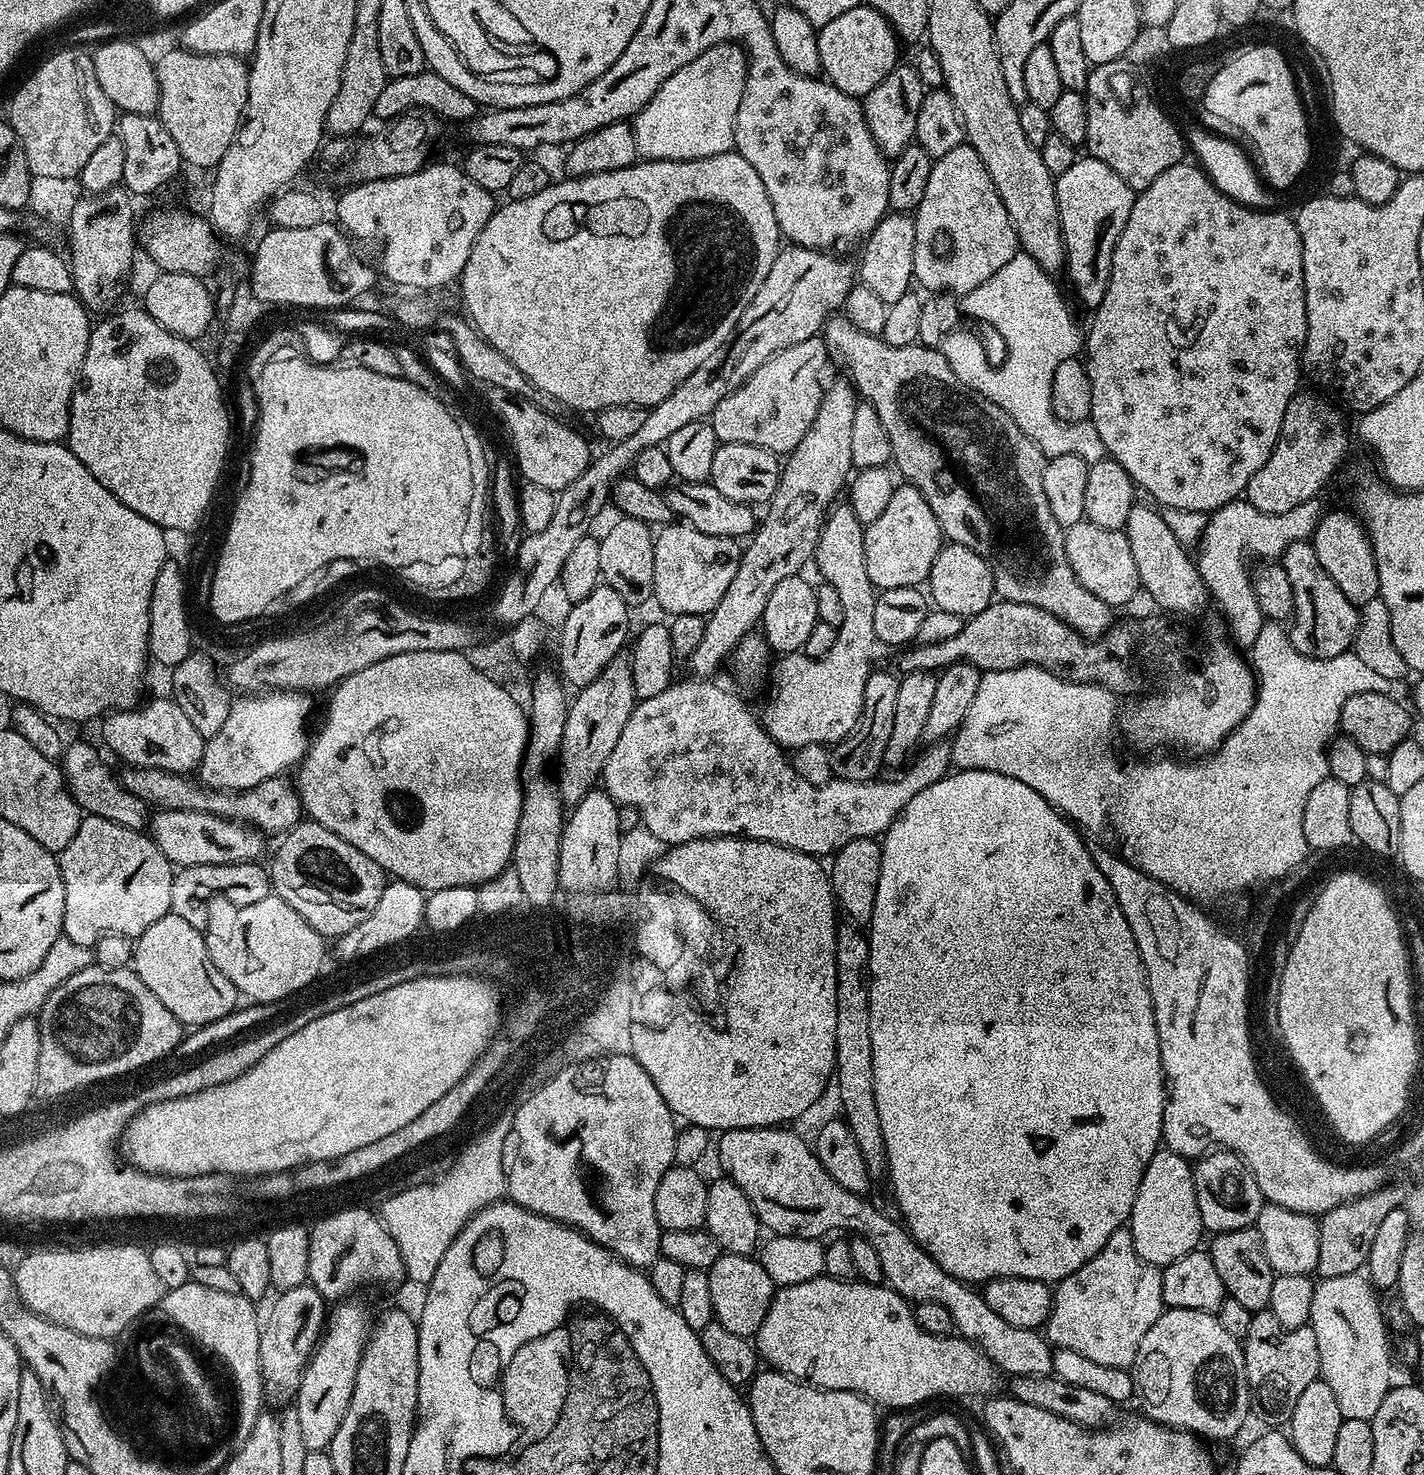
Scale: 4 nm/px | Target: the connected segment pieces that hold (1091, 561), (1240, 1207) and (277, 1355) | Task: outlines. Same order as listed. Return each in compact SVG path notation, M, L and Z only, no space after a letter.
M1088 520L1070 526L1064 533L1064 554L1078 582L1102 602L1113 606L1128 604L1141 591L1137 567L1133 553L1123 530L1115 532L1102 526L1094 526Z
M1212 1150L1195 1161L1192 1170L1194 1194L1198 1198L1198 1214L1202 1214L1202 1222L1209 1233L1229 1232L1251 1228L1256 1223L1258 1214L1265 1206L1264 1195L1258 1186L1251 1170L1244 1165L1244 1161L1227 1150Z
M309 1283L280 1292L277 1297L260 1330L260 1361L265 1401L269 1405L285 1406L295 1401L302 1374L326 1331L326 1301Z

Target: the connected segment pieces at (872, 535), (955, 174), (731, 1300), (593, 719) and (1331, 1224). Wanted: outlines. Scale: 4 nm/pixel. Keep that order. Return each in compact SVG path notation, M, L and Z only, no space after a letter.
M904 482L890 494L890 503L885 512L874 518L872 524L864 530L864 545L866 546L866 574L870 574L870 582L878 590L885 588L914 588L927 581L930 570L934 566L934 558L938 558L942 547L942 533L934 510L926 502L920 491L913 484Z
M967 142L954 146L950 154L935 157L930 170L930 182L926 182L926 194L914 213L916 237L914 238L914 270L912 275L917 285L929 288L929 293L951 293L962 298L970 290L978 290L986 278L991 278L1014 258L1018 251L1016 231L1002 206L1002 198L990 178L990 170L978 158Z
M724 1252L708 1268L710 1278L710 1299L714 1301L715 1323L726 1326L733 1334L755 1337L762 1326L762 1318L766 1318L766 1310L770 1310L770 1302L774 1295L774 1285L770 1274L761 1266L755 1255L743 1256L733 1252Z
M622 650L614 654L602 674L598 674L594 682L579 689L575 695L571 697L568 706L566 730L562 730L556 776L560 797L568 810L575 808L578 802L582 802L582 798L586 798L588 792L597 787L604 774L606 758L614 754L614 746L618 746L618 738L638 703L634 690L631 651Z
M1388 1182L1370 1194L1347 1200L1345 1204L1334 1206L1334 1210L1324 1213L1318 1220L1320 1229L1316 1272L1326 1280L1357 1275L1367 1265L1370 1245L1374 1242L1378 1226L1386 1219L1386 1214L1390 1214L1390 1210L1399 1208L1404 1203L1403 1186Z

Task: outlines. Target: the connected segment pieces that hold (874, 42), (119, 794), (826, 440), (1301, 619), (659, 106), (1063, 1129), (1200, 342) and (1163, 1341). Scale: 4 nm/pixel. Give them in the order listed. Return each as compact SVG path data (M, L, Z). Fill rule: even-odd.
M867 6L851 8L846 10L846 14L838 14L834 22L826 22L826 26L818 32L818 54L823 75L828 83L838 86L838 90L857 98L870 94L870 90L874 90L874 86L878 86L878 82L882 82L886 74L890 74L898 67L896 55L900 52L899 47L901 48L898 37L888 19L878 10Z
M76 740L67 745L64 749L62 757L62 771L64 780L68 784L68 792L74 798L74 802L80 807L81 813L89 816L97 816L98 818L106 818L110 822L114 822L118 826L126 826L135 832L141 831L149 823L150 808L149 805L143 804L138 798L134 798L134 794L130 794L130 790L126 790L126 786L122 786L119 775L96 753L95 748L87 744L84 740Z
M841 378L827 385L824 390L824 401L818 406L818 414L806 430L806 438L798 442L798 446L787 457L780 473L780 484L776 488L776 493L766 505L764 518L759 521L758 527L752 532L746 547L740 554L740 565L738 574L734 574L734 582L730 584L726 594L712 613L707 617L706 631L702 636L701 645L694 650L694 654L688 657L688 664L695 671L697 677L710 678L721 666L722 662L733 655L735 648L747 635L749 635L756 625L763 619L767 599L770 593L782 582L791 576L801 575L804 563L813 559L816 551L816 543L820 537L820 528L823 527L828 518L830 509L837 503L836 495L845 491L850 480L850 473L854 465L850 454L852 444L852 424L854 422L854 410L858 403L858 393L855 384L847 378Z
M1308 540L1294 541L1285 549L1282 563L1286 578L1290 580L1290 590L1294 590L1296 611L1290 620L1293 646L1312 659L1336 658L1349 651L1358 634L1360 609L1334 586L1334 580L1326 570L1322 570L1322 562L1318 562L1318 554L1314 554L1311 543Z
M719 44L710 46L694 62L682 66L678 74L670 74L666 82L650 98L650 102L634 118L636 145L640 156L646 160L693 160L710 158L714 154L731 152L736 147L734 130L736 120L742 115L740 103L745 103L748 88L748 57L738 44Z
M960 770L960 771L957 771L957 772L956 772L956 773L955 773L955 774L956 774L956 775L957 775L957 776L956 776L956 780L952 780L952 779L953 779L953 778L945 778L945 779L943 779L943 780L939 780L939 781L938 781L938 782L934 782L934 783L933 783L933 784L932 784L932 787L930 787L930 788L927 788L927 789L926 789L926 790L925 790L925 791L924 791L924 793L923 793L923 794L921 794L921 795L919 795L919 796L917 796L917 797L916 797L916 799L915 799L915 801L914 801L914 802L913 802L913 803L911 803L911 804L909 804L909 805L908 805L908 807L907 807L907 808L904 808L904 809L903 809L903 810L902 810L902 814L898 814L898 818L894 818L894 822L893 822L893 823L892 823L892 826L891 826L891 829L890 829L890 834L888 834L888 835L885 835L885 836L884 836L884 837L883 837L883 840L882 840L882 851L883 851L883 853L884 853L884 870L883 870L883 873L882 873L882 875L880 875L880 877L879 877L879 878L878 878L878 894L877 894L877 895L876 895L876 914L875 914L875 917L874 917L874 922L873 922L873 923L871 923L871 924L869 924L869 925L867 925L867 928L866 928L866 935L867 935L867 938L868 938L868 945L869 945L869 946L870 946L870 962L869 962L869 963L868 963L868 978L869 978L869 981L870 981L870 983L871 983L871 986L872 986L872 989L871 989L871 990L870 990L870 1042L871 1042L871 1044L872 1044L872 1045L874 1045L874 1102L878 1102L878 1119L880 1119L880 1120L881 1120L881 1121L882 1121L882 1138L886 1138L886 1158L887 1158L887 1159L888 1159L888 1171L887 1171L887 1173L886 1173L886 1176L887 1176L887 1179L889 1179L889 1178L890 1178L890 1179L892 1179L892 1192L893 1192L893 1194L894 1194L894 1195L896 1195L896 1196L900 1196L900 1212L901 1212L901 1214L900 1214L900 1213L899 1213L899 1215L900 1215L900 1216L901 1216L901 1217L902 1217L902 1220L903 1220L903 1223L904 1223L904 1224L905 1224L905 1225L906 1225L906 1227L907 1227L907 1229L908 1229L908 1233L909 1233L909 1234L911 1234L911 1235L912 1235L912 1236L913 1236L913 1237L914 1237L914 1239L915 1239L915 1240L917 1240L917 1241L918 1241L918 1243L920 1243L920 1245L922 1245L922 1247L923 1247L923 1248L924 1248L924 1249L925 1249L925 1250L926 1250L926 1254L930 1254L930 1258L934 1258L934 1262L938 1262L938 1266L942 1266L942 1270L946 1270L946 1274L950 1274L950 1275L951 1275L951 1276L953 1276L953 1277L954 1277L954 1278L958 1278L958 1279L959 1279L959 1280L963 1280L963 1281L964 1281L964 1283L965 1283L965 1284L967 1284L967 1285L969 1285L969 1286L980 1286L980 1285L983 1285L983 1284L984 1284L984 1283L985 1283L985 1282L987 1282L987 1281L990 1281L990 1280L999 1280L999 1279L1001 1279L1001 1278L1003 1278L1003 1277L1005 1277L1005 1276L1017 1276L1017 1277L1018 1277L1018 1278L1030 1278L1030 1279L1031 1279L1031 1280L1042 1280L1042 1281L1045 1281L1045 1282L1059 1282L1059 1281L1061 1281L1061 1280L1064 1280L1064 1279L1065 1279L1065 1278L1066 1278L1066 1277L1068 1277L1068 1276L1069 1276L1069 1275L1070 1275L1070 1274L1074 1274L1074 1270L1078 1270L1078 1266L1082 1266L1082 1265L1083 1265L1083 1264L1085 1264L1085 1263L1086 1263L1086 1262L1090 1262L1090 1258L1094 1258L1094 1254L1098 1254L1098 1250L1102 1250L1102 1246L1106 1246L1106 1241L1108 1241L1108 1240L1109 1240L1109 1238L1110 1238L1110 1234L1114 1234L1114 1230L1118 1230L1118 1229L1119 1229L1119 1228L1122 1228L1122 1227L1125 1227L1125 1225L1127 1225L1127 1224L1128 1224L1128 1223L1129 1223L1129 1220L1130 1220L1130 1217L1131 1217L1131 1214L1132 1214L1132 1207L1133 1207L1133 1206L1134 1206L1134 1198L1135 1198L1135 1197L1136 1197L1136 1195L1137 1195L1137 1194L1138 1194L1138 1186L1139 1186L1139 1185L1140 1185L1140 1183L1141 1183L1141 1182L1142 1182L1142 1174L1146 1174L1146 1166L1150 1166L1150 1158L1154 1158L1154 1154L1155 1154L1155 1153L1156 1153L1156 1152L1157 1152L1157 1150L1158 1150L1158 1149L1159 1149L1159 1148L1160 1148L1160 1147L1161 1147L1161 1144L1162 1144L1162 1137L1163 1137L1163 1134L1164 1134L1164 1102L1165 1102L1165 1099L1166 1099L1166 1085L1165 1085L1165 1083L1164 1083L1164 1067L1163 1067L1163 1066L1162 1066L1162 1058L1161 1058L1161 1057L1160 1057L1160 1039L1159 1039L1159 1038L1158 1038L1158 1030L1157 1030L1157 1029L1156 1029L1156 1019L1155 1019L1155 1018L1154 1018L1154 1006L1153 1006L1153 1005L1152 1005L1152 999L1151 999L1151 998L1150 998L1150 990L1149 990L1149 989L1148 989L1148 979L1147 979L1147 978L1146 978L1146 974L1145 974L1145 973L1144 973L1144 963L1143 963L1143 962L1142 962L1142 958L1141 958L1141 957L1140 957L1140 951L1139 951L1139 950L1138 950L1138 946L1137 946L1137 945L1136 945L1136 943L1135 943L1135 942L1134 942L1134 934L1130 934L1130 922L1126 922L1126 914L1122 914L1122 906L1118 906L1118 898L1114 898L1114 890L1113 890L1113 889L1112 889L1112 887L1111 887L1111 886L1110 886L1110 882L1109 882L1109 881L1108 881L1108 880L1107 880L1107 878L1105 878L1105 876L1104 876L1104 875L1103 875L1103 874L1102 874L1102 870L1101 870L1101 869L1100 869L1100 868L1099 868L1099 866L1097 866L1097 864L1096 864L1096 863L1095 863L1095 862L1094 862L1094 858L1093 858L1093 857L1092 857L1092 853L1091 853L1091 851L1088 851L1088 850L1087 850L1087 849L1086 849L1086 848L1085 848L1085 851L1084 851L1084 840L1083 840L1083 838L1084 838L1084 839L1085 839L1085 837L1084 837L1084 836L1083 836L1083 835L1080 835L1080 836L1081 836L1081 837L1080 837L1080 836L1076 836L1076 832L1077 832L1077 829L1076 829L1076 828L1075 828L1075 827L1072 827L1072 826L1070 826L1070 824L1069 824L1069 821L1068 821L1068 820L1067 820L1067 819L1064 819L1064 818L1062 818L1062 816L1061 816L1061 813L1059 813L1059 812L1057 812L1057 811L1055 811L1055 810L1054 810L1054 809L1053 809L1053 807L1052 807L1052 805L1050 805L1050 804L1046 804L1046 803L1045 803L1045 802L1044 802L1044 800L1043 800L1043 799L1042 799L1042 797L1040 797L1040 796L1037 796L1037 794L1036 794L1036 792L1035 792L1035 791L1034 791L1034 789L1032 789L1032 788L1028 788L1028 787L1027 787L1027 786L1026 786L1026 782L1018 782L1018 781L1017 781L1017 780L1006 780L1006 779L1005 779L1005 778L1004 778L1004 776L1003 776L1003 775L1002 775L1002 774L998 774L998 773L997 773L997 772L965 772L965 771L963 771L963 770Z
M1181 162L1170 166L1150 186L1139 189L1134 206L1130 210L1130 218L1126 218L1126 226L1114 246L1112 255L1112 269L1110 270L1110 282L1106 286L1106 294L1102 294L1102 302L1091 313L1092 325L1086 328L1086 367L1088 377L1090 378L1090 398L1092 399L1092 415L1090 417L1092 425L1098 430L1098 438L1102 438L1104 451L1109 457L1130 474L1132 483L1136 485L1141 493L1153 496L1160 504L1165 504L1168 508L1177 508L1180 512L1204 512L1211 514L1222 506L1226 506L1231 500L1237 499L1245 491L1247 483L1258 470L1266 466L1267 460L1275 450L1275 444L1279 440L1279 432L1282 430L1282 422L1286 413L1286 406L1290 405L1290 400L1296 396L1302 381L1302 357L1304 355L1304 343L1308 333L1308 323L1306 322L1306 290L1304 289L1304 275L1302 274L1302 242L1296 229L1296 221L1291 215L1283 216L1279 210L1257 210L1255 208L1245 207L1236 203L1226 194L1222 193L1212 184L1211 178L1204 169L1195 163Z
M1168 1308L1146 1330L1142 1346L1131 1366L1132 1381L1136 1384L1138 1400L1143 1415L1156 1424L1165 1424L1167 1428L1180 1428L1183 1432L1192 1432L1205 1441L1228 1440L1240 1432L1240 1427L1250 1420L1248 1402L1248 1383L1244 1365L1244 1349L1241 1341L1230 1338L1230 1333L1218 1322L1216 1315L1202 1310L1182 1310Z

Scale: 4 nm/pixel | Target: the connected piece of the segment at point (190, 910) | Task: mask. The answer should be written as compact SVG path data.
M263 863L207 864L180 868L172 877L170 886L171 915L190 922L190 926L203 929L206 919L206 902L223 898L238 906L250 906L250 902L262 902L262 898L273 895L272 877Z

